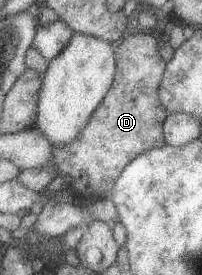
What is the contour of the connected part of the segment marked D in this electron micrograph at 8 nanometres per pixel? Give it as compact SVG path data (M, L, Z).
M152 32L133 34L122 40L115 48L116 72L112 86L92 112L88 124L72 142L52 145L52 164L21 169L18 180L26 188L40 194L54 178L68 176L67 191L73 197L73 206L84 206L99 198L108 200L114 180L132 160L148 149L167 144L163 135L166 108L158 96L167 63L159 53L160 42Z

